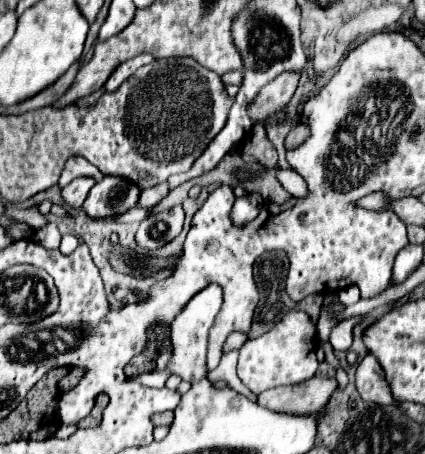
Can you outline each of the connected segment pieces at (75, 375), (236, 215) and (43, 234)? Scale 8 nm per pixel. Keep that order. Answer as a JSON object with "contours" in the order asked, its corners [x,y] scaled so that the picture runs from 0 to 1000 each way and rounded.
{"contours":[[[[165,811],[165,819],[141,837],[141,855],[155,855],[155,850],[179,850],[184,841],[188,841],[188,833],[193,833],[193,824],[198,824],[198,815],[193,811]]],[[[588,423],[588,427],[569,432],[569,436],[555,436],[555,445],[551,445],[551,454],[546,454],[546,467],[541,467],[546,489],[569,502],[574,493],[593,489],[593,485],[607,476],[616,449],[621,449],[621,441],[616,441],[616,432],[602,427],[602,423]]],[[[118,489],[118,493],[99,498],[75,529],[85,529],[94,542],[122,551],[122,546],[136,546],[141,542],[141,524],[146,524],[146,515],[141,515],[136,498],[127,489]]]]}

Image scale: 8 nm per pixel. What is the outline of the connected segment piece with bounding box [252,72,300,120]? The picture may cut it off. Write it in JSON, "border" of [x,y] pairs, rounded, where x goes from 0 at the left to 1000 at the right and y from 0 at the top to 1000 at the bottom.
{"border":[[[673,159],[654,167],[640,185],[616,194],[612,211],[593,229],[593,256],[602,256],[602,264],[616,264],[635,247],[649,247],[668,229],[678,229],[701,189],[701,172],[706,167],[696,159]]]}

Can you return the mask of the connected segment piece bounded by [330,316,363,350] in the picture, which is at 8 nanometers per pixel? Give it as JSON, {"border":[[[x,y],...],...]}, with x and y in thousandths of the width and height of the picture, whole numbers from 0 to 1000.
{"border":[[[842,696],[838,700],[821,700],[800,709],[786,731],[776,736],[776,758],[786,771],[819,771],[824,758],[828,758],[828,729],[831,722],[842,714],[845,703],[854,696]]]}

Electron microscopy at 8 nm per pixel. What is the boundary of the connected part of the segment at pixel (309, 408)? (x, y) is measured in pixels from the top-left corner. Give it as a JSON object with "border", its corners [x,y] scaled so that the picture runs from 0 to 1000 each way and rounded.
{"border":[[[739,828],[734,837],[720,837],[715,846],[692,846],[692,850],[659,850],[626,859],[607,868],[607,890],[640,903],[640,907],[687,907],[687,916],[725,916],[725,907],[753,907],[753,899],[767,894],[772,872],[791,859],[791,833],[767,833],[767,828]]]}

